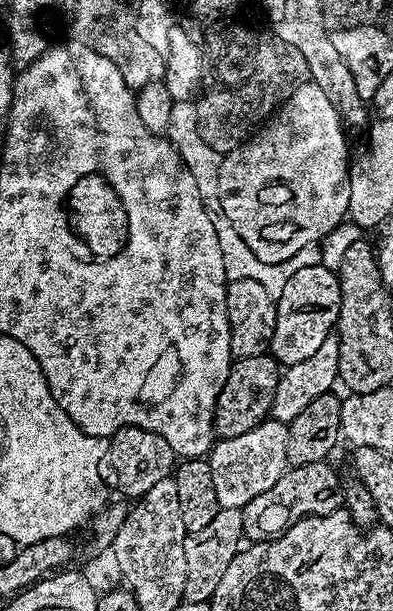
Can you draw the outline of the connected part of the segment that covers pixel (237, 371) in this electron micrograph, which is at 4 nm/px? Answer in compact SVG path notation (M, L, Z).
M267 352L248 358L237 358L230 364L231 371L222 375L215 396L215 407L209 419L210 429L216 439L241 436L241 432L249 432L264 421L270 409L272 392L279 383L281 373L279 364Z

